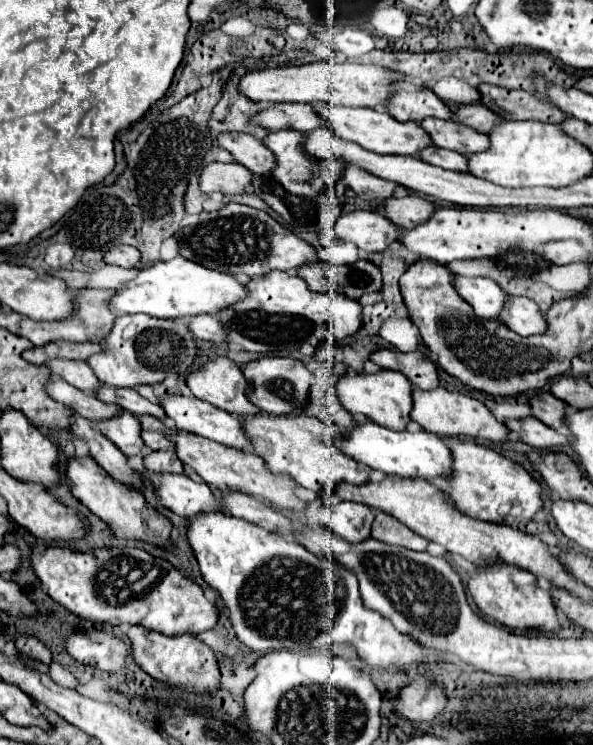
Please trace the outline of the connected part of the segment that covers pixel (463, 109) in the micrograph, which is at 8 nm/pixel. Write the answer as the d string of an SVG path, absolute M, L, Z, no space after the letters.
M473 103L473 105L459 105L453 107L455 115L469 127L477 129L479 133L489 133L493 127L497 127L497 123L501 123L501 115L495 111L489 111L489 107L485 107L483 103Z

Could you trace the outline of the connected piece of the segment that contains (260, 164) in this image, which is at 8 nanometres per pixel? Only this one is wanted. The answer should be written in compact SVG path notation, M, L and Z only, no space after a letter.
M223 133L219 135L219 145L233 153L237 163L245 165L255 175L267 175L277 167L275 155L265 147L263 141L247 133Z

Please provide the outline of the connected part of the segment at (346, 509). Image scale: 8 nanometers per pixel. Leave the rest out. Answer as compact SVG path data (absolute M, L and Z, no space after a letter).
M341 501L337 505L321 505L319 521L339 537L359 543L371 537L375 511L363 503Z

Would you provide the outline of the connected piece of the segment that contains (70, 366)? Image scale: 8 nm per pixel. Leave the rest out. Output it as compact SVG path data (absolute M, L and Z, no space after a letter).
M53 359L49 363L45 363L53 377L57 379L65 379L67 383L79 387L85 393L97 393L97 389L103 385L97 375L93 373L93 369L85 363L85 361L69 361L69 359Z

